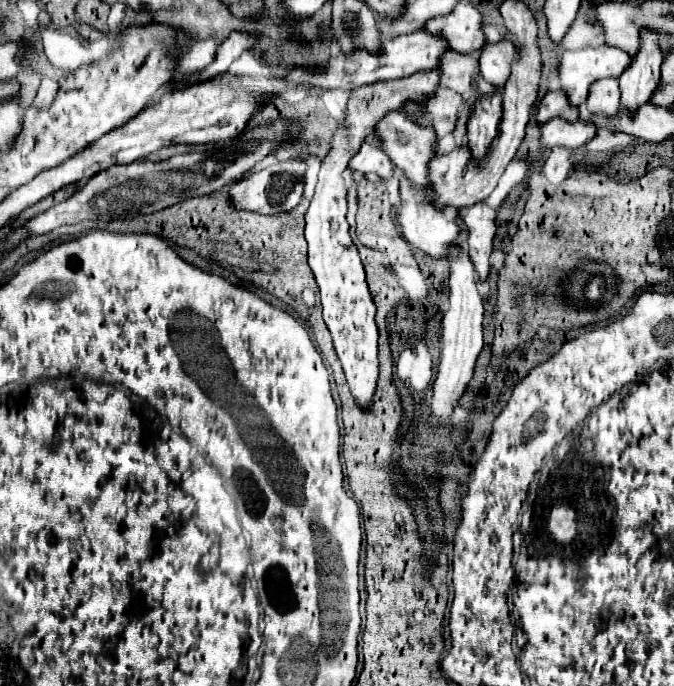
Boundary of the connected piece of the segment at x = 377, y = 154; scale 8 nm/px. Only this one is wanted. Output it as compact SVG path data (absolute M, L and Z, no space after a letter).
M362 142L358 154L350 160L350 168L362 174L376 174L378 178L396 176L396 166L388 154L384 154L376 144Z

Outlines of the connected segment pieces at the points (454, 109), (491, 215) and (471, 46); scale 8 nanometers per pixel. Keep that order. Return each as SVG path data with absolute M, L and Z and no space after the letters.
M440 86L426 102L422 102L424 116L416 124L432 126L436 130L436 136L444 138L456 128L460 104L462 104L462 98L456 96L456 92L450 92L448 88Z
M478 202L474 206L462 208L458 212L458 220L462 220L468 228L468 242L466 248L470 252L470 260L474 262L480 280L488 278L490 272L490 252L492 252L492 244L494 244L494 236L496 236L496 210L492 210L490 206L486 206L484 202Z
M460 2L448 16L438 16L428 20L426 28L432 34L444 36L450 42L450 50L470 54L486 46L486 36L482 32L482 12L466 2Z

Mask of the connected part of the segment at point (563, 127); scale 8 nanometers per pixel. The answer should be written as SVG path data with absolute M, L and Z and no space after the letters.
M554 118L542 126L540 140L548 148L552 148L556 144L576 148L576 146L590 142L594 136L596 136L596 128L594 128L594 124L586 124L586 120L566 122L566 120Z

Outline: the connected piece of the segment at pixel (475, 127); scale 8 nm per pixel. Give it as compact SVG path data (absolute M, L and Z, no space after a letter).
M498 94L494 96L482 96L476 106L474 106L474 112L468 120L468 148L474 156L474 160L482 160L482 156L486 156L486 152L490 150L490 144L492 140L498 138L498 120L502 116L502 100Z

